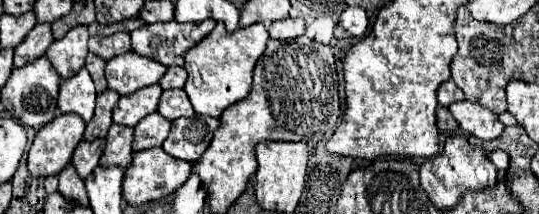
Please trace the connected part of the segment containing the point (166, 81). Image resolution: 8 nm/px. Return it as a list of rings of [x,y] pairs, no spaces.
[[[167,67],[167,73],[161,77],[159,85],[163,89],[175,89],[175,87],[183,87],[187,81],[187,71],[185,67]]]

